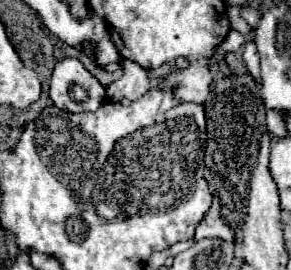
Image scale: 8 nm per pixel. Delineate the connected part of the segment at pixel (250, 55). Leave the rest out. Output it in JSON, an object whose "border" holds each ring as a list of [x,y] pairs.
{"border":[[[247,41],[243,45],[243,63],[247,67],[247,73],[257,81],[261,83],[261,69],[259,69],[259,57],[257,57],[257,49],[253,45],[253,41]]]}

